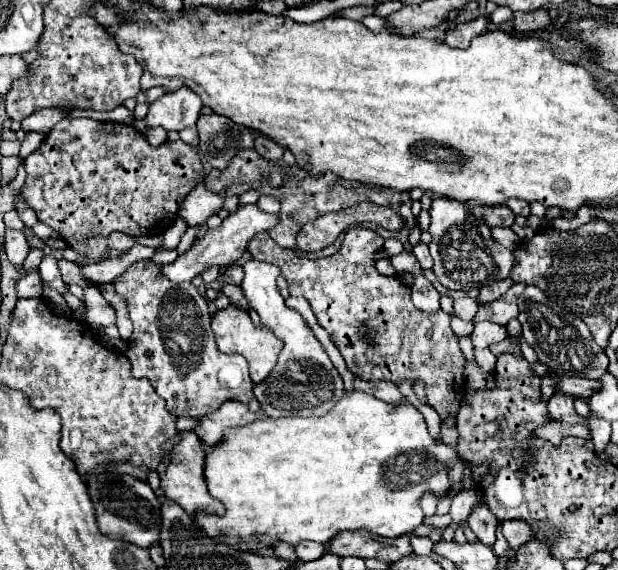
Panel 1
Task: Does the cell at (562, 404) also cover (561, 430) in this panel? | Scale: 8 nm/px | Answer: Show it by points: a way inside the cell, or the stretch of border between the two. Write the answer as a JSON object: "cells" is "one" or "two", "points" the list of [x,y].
{"cells":"two","points":[[549,419],[564,421],[568,424],[573,425],[581,424],[587,426],[589,431],[591,431]]}

